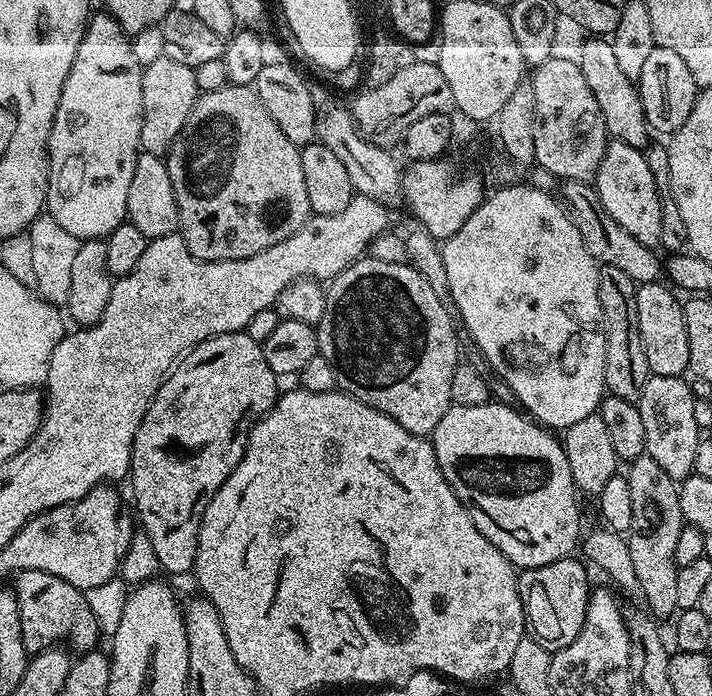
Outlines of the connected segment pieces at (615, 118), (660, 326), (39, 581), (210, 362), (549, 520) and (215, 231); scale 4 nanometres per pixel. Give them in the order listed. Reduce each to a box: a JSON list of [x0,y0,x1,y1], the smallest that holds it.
[[578,39,650,149],[636,283,690,376],[14,570,102,654],[130,331,278,572],[430,402,582,570],[166,84,312,260]]

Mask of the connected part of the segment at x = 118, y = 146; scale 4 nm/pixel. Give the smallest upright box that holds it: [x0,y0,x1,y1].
[46,14,144,241]

